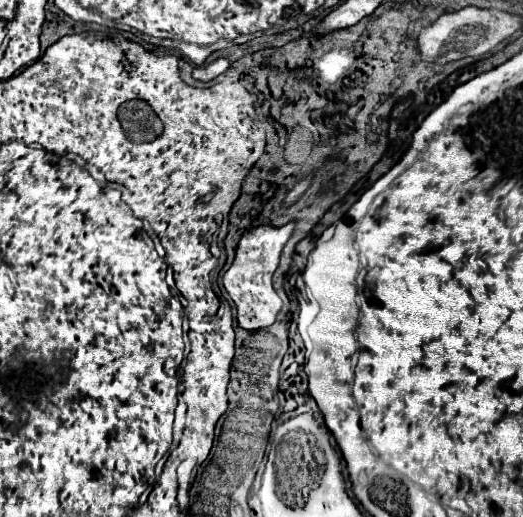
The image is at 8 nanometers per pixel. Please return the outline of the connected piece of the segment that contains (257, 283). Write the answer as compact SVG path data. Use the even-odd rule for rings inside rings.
M295 222L285 224L283 228L273 228L273 226L259 226L251 228L243 234L239 246L237 246L237 256L233 266L225 272L223 276L223 286L227 294L231 296L235 310L237 310L237 324L243 330L261 330L267 328L275 322L275 316L281 310L281 298L273 288L273 272L279 266L279 254L285 246L285 242L293 234Z

